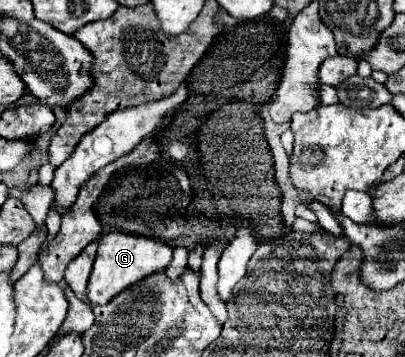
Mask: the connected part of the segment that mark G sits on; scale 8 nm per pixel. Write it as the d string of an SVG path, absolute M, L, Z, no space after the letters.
M109 232L103 234L99 240L95 264L87 282L87 302L91 306L97 304L107 304L115 294L125 290L127 286L139 282L141 278L165 270L171 262L173 248L165 242L145 238L145 236L133 236L133 234L123 234L123 232Z

